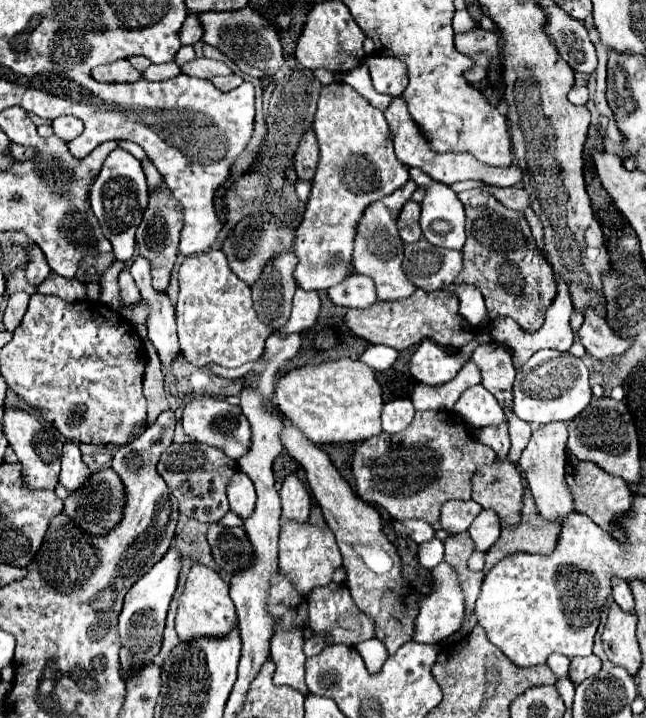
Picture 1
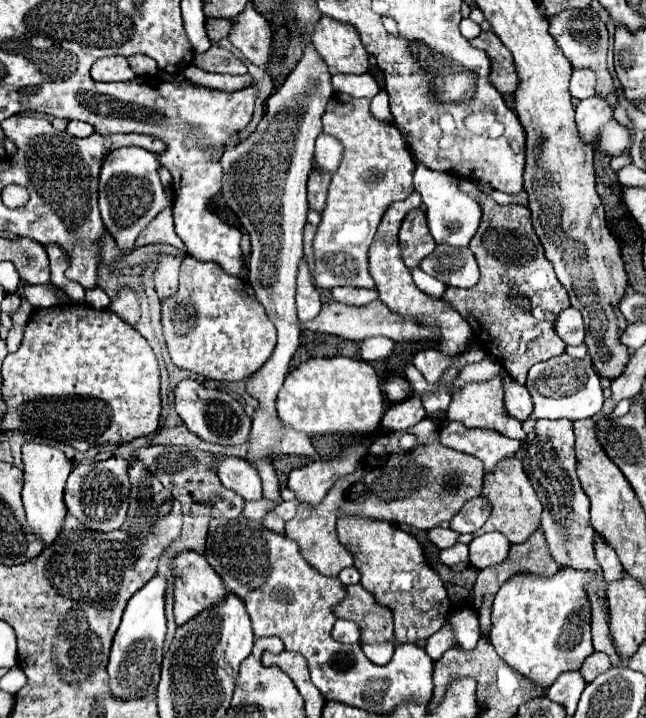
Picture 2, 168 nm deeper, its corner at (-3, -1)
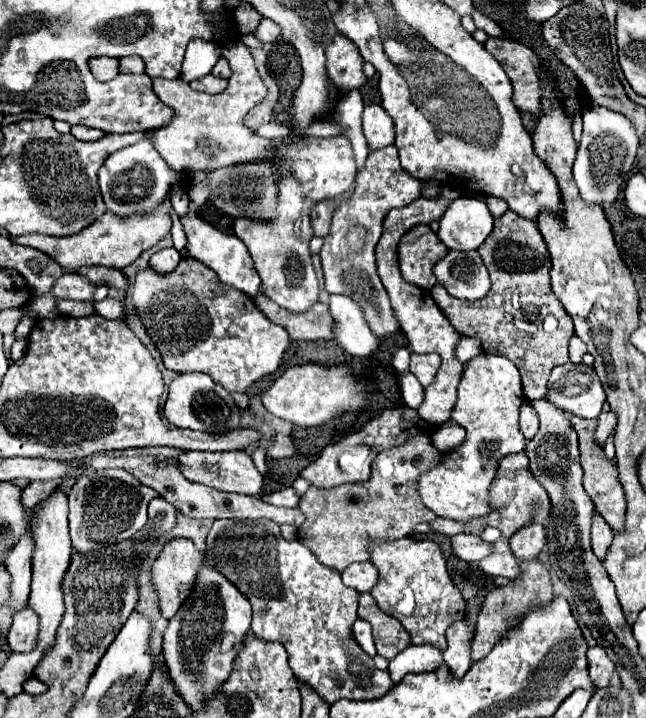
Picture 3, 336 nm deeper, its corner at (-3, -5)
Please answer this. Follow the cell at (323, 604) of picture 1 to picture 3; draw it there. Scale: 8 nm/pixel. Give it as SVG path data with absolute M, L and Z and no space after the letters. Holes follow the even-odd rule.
M360 594L358 618L372 624L374 642L380 656L392 660L410 644L410 636L406 634L402 624L396 618L384 614L370 594Z

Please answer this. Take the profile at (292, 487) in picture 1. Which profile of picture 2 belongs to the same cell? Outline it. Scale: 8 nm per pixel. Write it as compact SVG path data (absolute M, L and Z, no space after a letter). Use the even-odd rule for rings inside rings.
M354 444L342 450L336 458L318 460L308 466L294 468L288 476L288 486L296 492L300 502L320 504L326 492L332 488L334 480L338 480L340 476L348 476L356 470L366 450L366 444Z

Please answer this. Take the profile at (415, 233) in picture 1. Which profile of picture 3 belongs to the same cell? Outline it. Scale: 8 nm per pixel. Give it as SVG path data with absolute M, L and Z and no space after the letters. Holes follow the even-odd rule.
M426 224L414 226L402 236L398 244L398 258L404 280L424 290L430 290L436 284L432 266L444 254L448 254L448 248L440 244L438 236L432 232L430 226Z

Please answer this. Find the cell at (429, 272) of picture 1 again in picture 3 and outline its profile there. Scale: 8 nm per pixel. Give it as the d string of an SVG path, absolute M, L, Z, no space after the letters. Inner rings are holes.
M450 250L434 264L434 276L454 298L480 300L490 290L488 270L476 250L458 252Z

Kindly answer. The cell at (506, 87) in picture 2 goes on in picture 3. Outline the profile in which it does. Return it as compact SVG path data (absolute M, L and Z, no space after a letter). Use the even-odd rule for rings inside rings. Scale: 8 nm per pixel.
M488 38L484 48L500 62L512 82L512 102L516 108L538 116L540 108L540 58L522 42L512 38Z

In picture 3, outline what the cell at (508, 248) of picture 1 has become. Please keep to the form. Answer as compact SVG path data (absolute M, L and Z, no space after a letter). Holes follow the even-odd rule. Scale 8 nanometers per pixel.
M508 210L500 218L494 218L494 230L478 252L492 280L492 288L482 300L468 302L454 298L440 284L430 294L460 334L478 338L486 354L498 354L516 362L528 400L544 398L550 368L568 362L568 340L574 334L574 324L552 292L550 256L542 234L534 220Z

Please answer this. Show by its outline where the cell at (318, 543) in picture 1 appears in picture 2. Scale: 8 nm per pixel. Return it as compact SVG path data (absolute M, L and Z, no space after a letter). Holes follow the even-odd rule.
M424 418L410 430L382 434L360 460L356 472L336 480L318 506L300 502L298 514L286 522L286 536L298 542L304 560L320 574L338 576L342 568L354 566L352 552L340 544L336 534L336 520L340 512L430 530L444 520L448 522L454 514L458 514L464 502L480 494L482 480L482 462L476 456L442 446L438 440L438 424L430 418ZM404 434L416 436L414 448L400 448L400 438ZM448 476L458 476L462 480L456 492L444 492L444 480L448 480Z

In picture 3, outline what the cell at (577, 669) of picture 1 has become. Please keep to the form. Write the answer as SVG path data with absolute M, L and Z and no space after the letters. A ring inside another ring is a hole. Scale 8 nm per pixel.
M600 646L588 648L588 670L590 670L590 678L592 678L596 688L604 688L604 686L610 684L614 664L606 656L604 648L600 648Z

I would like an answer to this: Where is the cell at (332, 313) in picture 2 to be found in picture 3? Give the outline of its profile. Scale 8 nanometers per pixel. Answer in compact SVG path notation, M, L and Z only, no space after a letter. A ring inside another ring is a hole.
M258 294L254 302L274 324L284 326L292 340L334 340L334 318L328 304L318 302L308 312L294 314L262 294Z

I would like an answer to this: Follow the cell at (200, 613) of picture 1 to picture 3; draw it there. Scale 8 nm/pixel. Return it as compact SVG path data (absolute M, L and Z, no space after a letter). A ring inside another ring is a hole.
M174 538L164 546L160 556L152 564L152 584L160 594L160 610L164 618L170 620L180 610L184 600L192 594L202 566L204 566L204 556L196 550L196 546L190 540Z

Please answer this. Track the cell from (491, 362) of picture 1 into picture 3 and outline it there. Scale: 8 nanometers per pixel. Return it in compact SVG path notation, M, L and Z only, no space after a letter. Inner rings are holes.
M524 400L520 406L520 430L526 436L526 440L530 440L536 434L536 428L538 428L538 416L534 412L534 406L532 402Z

